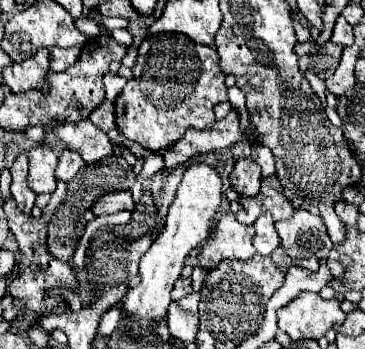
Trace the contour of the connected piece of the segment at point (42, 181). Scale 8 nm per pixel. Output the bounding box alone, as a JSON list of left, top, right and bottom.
[27,144,59,194]

